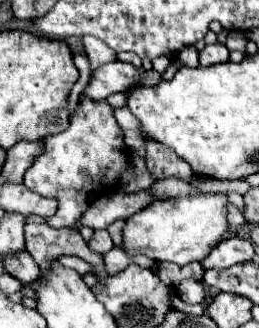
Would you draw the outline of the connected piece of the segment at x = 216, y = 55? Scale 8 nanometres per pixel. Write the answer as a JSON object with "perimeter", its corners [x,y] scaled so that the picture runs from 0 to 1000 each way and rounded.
{"perimeter":[[[857,131],[795,137],[772,155],[772,198],[834,198],[834,192],[873,192],[880,186],[880,149]]]}

